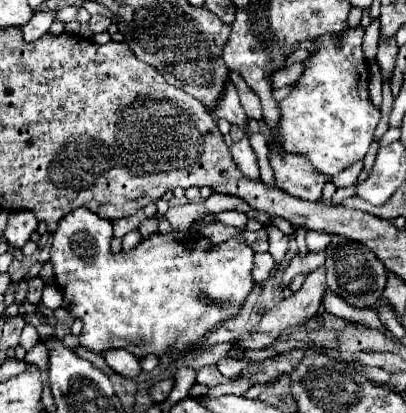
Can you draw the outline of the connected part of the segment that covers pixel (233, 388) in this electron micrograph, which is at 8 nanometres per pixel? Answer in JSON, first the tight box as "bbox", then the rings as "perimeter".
{"bbox":[207,380,253,396],"perimeter":[[[239,380],[239,384],[219,384],[215,388],[211,388],[207,392],[207,396],[221,396],[221,394],[237,394],[237,396],[243,396],[243,392],[247,388],[251,388],[253,384],[249,380]]]}

